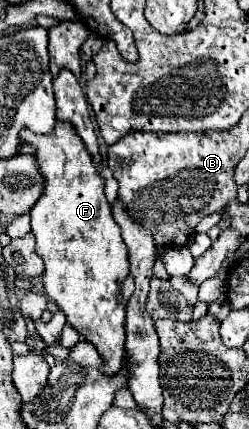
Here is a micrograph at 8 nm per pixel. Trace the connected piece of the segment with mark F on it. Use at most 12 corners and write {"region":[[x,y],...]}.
{"region":[[69,125],[21,133],[45,293],[117,375],[129,261]]}

